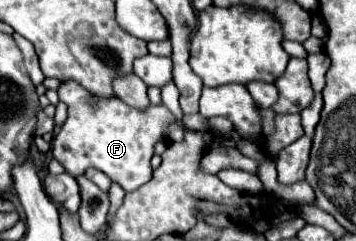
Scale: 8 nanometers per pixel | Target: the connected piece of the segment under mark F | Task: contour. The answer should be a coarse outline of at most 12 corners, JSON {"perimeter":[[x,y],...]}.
{"perimeter":[[73,80],[51,142],[67,174],[93,166],[125,192],[151,178],[153,146],[175,120]]}

